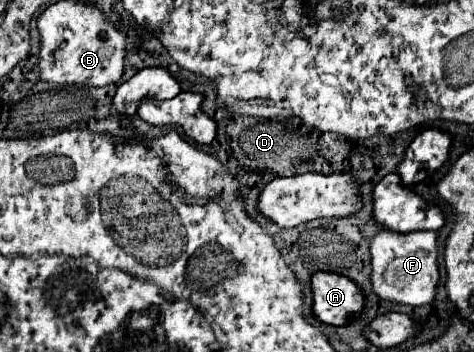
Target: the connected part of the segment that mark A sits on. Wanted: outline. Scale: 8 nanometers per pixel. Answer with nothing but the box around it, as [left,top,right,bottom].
[312,272,364,326]

